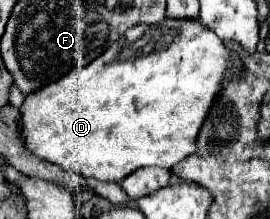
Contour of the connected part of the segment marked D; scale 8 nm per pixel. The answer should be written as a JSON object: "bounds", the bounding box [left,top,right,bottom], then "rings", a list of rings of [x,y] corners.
{"bounds":[18,18,242,182],"rings":[[[166,18],[158,26],[134,26],[124,34],[124,40],[116,40],[100,58],[82,70],[72,70],[26,94],[18,118],[20,138],[38,158],[102,182],[122,182],[128,174],[144,166],[170,170],[176,162],[192,154],[192,142],[230,66],[236,74],[242,72],[238,56],[226,54],[224,42],[198,20]]]}

